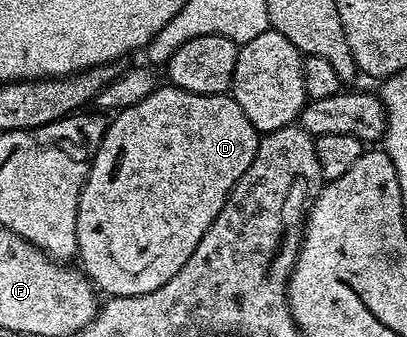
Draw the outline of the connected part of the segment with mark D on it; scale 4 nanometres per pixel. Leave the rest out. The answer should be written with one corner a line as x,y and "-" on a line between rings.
172,83
162,84
147,98
120,110
113,118
90,164
89,177
79,199
77,254
80,268
102,294
138,297
163,287
191,259
195,247
199,247
199,239
207,235
211,223
223,211
229,192
247,167
251,167
259,134
233,96
189,93

